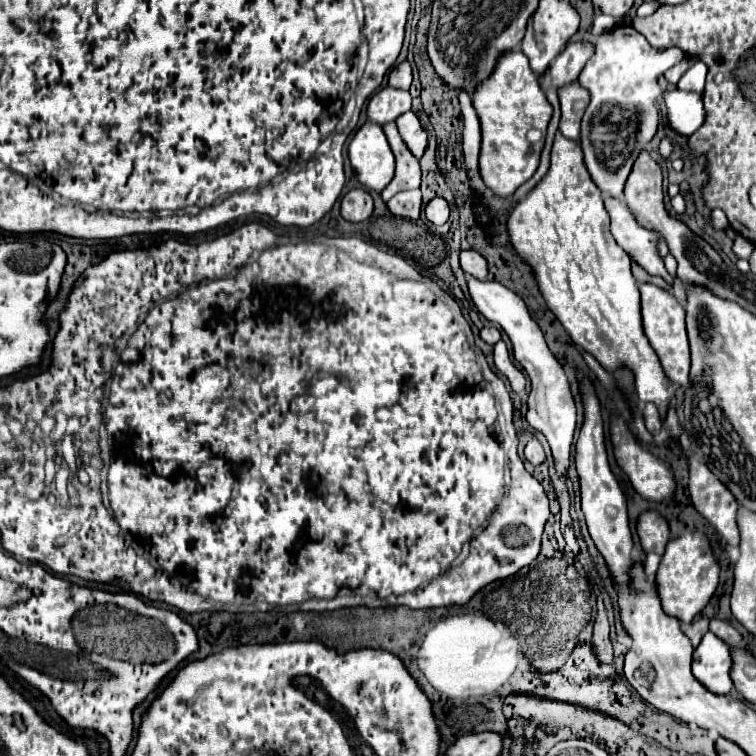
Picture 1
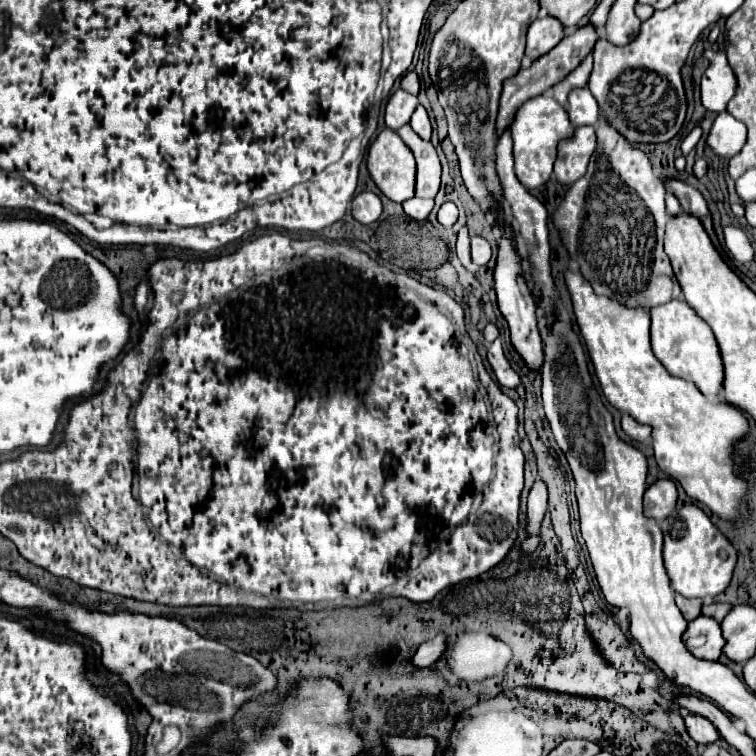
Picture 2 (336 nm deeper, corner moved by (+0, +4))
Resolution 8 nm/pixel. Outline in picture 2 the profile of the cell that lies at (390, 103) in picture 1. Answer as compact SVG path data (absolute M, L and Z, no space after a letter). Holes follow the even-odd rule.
M395 90L389 96L389 102L385 106L385 124L391 130L399 130L401 126L405 126L417 106L417 96L405 92L405 90Z

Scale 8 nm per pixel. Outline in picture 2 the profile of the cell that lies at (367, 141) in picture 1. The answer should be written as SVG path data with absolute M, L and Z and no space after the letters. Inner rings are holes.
M383 128L377 138L371 142L369 152L367 152L367 170L371 180L377 184L377 188L393 202L403 202L413 196L413 186L415 186L415 160L413 152L405 146L405 142L399 138L397 132Z

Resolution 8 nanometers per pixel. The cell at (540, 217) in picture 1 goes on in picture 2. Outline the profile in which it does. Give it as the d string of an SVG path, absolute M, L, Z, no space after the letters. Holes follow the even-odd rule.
M565 270L565 284L607 402L653 428L651 438L659 468L679 482L689 498L709 506L711 512L725 520L739 518L739 504L747 484L737 476L731 446L747 432L745 416L721 398L705 398L695 384L671 376L659 364L649 344L649 312L645 308L627 308L605 296L595 296L591 284L579 272Z

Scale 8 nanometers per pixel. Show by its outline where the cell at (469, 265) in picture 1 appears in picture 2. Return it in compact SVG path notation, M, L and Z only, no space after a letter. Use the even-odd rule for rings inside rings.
M473 236L471 238L471 260L473 266L485 266L491 258L491 246L487 244L485 238L481 236Z

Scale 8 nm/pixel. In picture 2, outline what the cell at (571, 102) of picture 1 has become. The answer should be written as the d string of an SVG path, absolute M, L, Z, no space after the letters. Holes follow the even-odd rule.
M579 126L573 136L561 140L557 146L555 160L555 178L561 184L573 184L587 172L587 164L591 154L595 152L595 128Z

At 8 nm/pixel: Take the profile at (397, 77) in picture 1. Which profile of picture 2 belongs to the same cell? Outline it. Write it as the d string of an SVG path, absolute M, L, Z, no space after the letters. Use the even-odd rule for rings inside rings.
M407 72L401 78L401 88L407 90L409 94L415 94L417 96L417 92L419 92L419 78L417 78L417 74L415 72Z

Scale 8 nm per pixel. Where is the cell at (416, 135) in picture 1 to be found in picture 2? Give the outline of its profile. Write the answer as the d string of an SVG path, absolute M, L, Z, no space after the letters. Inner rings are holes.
M419 104L417 110L413 112L411 120L409 120L409 126L415 130L415 134L419 134L423 140L431 140L431 122L429 122L429 116L427 116L427 110Z

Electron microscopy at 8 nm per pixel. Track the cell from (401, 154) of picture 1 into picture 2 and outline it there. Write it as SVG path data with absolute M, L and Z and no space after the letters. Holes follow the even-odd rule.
M409 124L397 130L401 140L411 148L415 162L417 162L417 182L415 182L415 196L419 198L435 198L439 190L439 176L441 176L441 164L435 152L435 146L431 142L421 140Z

